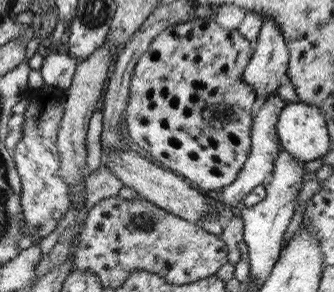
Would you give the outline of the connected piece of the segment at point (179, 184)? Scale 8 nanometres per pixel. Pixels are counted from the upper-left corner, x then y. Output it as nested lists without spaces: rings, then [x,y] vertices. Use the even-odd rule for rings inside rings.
[[[101,147],[99,154],[100,164],[105,164],[105,168],[109,168],[124,186],[132,188],[139,196],[156,204],[164,211],[170,212],[189,223],[199,221],[199,219],[210,214],[210,205],[205,203],[203,195],[189,186],[189,182],[182,176],[164,170],[130,150],[103,149]]]

